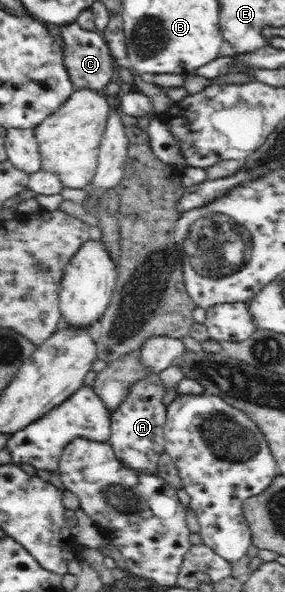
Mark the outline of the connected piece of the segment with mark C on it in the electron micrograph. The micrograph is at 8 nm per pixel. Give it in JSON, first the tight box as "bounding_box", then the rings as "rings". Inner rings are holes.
{"bounding_box":[58,23,116,94],"rings":[[[77,23],[58,27],[58,39],[60,39],[61,53],[64,67],[68,71],[68,79],[74,90],[90,90],[106,94],[108,88],[113,86],[111,82],[116,76],[115,59],[111,56],[102,33],[88,32]]]}

